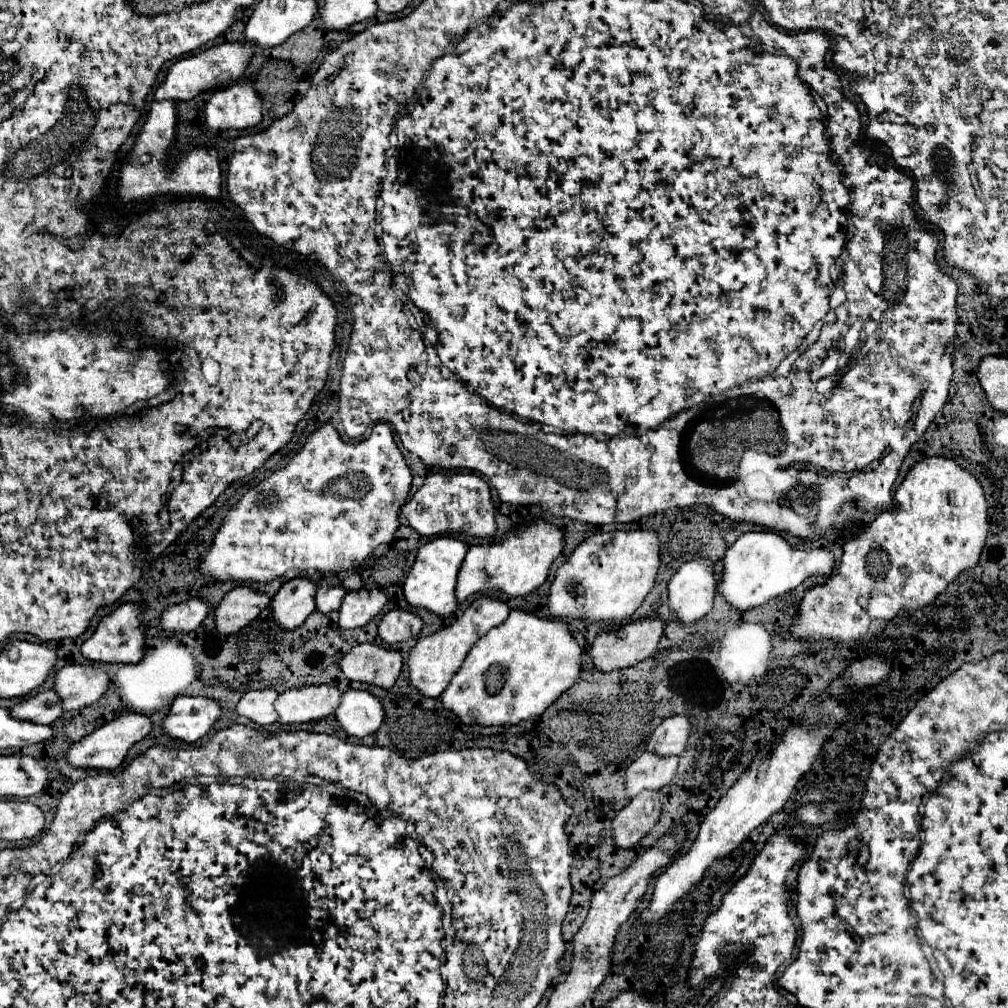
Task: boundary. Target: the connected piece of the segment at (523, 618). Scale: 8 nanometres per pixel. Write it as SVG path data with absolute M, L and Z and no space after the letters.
M511 610L509 618L507 618L503 624L491 628L491 632L487 632L483 638L479 638L479 642L471 648L471 652L467 654L463 666L461 666L459 672L451 678L447 690L441 694L441 704L443 704L445 710L451 710L463 724L479 724L479 726L513 726L513 724L519 724L519 722L523 722L523 720L541 716L541 714L543 714L543 712L545 712L545 710L547 710L547 708L549 708L565 690L569 690L569 688L573 686L575 678L579 676L579 670L581 670L581 648L579 648L579 644L575 642L575 638L571 636L571 632L567 630L565 622L559 622L559 620L541 620L541 618L533 616L533 614L519 612L519 610Z

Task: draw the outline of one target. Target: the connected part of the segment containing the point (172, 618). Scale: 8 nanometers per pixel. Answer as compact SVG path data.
M191 598L187 602L165 608L159 618L159 628L169 632L191 632L205 620L207 614L209 604L199 598Z

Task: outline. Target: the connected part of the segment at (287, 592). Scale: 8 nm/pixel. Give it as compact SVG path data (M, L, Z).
M307 578L285 582L271 600L271 612L277 626L283 630L299 628L315 610L315 592L317 586Z

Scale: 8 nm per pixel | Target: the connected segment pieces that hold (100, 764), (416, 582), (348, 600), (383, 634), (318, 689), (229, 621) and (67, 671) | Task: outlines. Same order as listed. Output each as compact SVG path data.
M123 714L123 716L103 724L101 728L93 730L85 738L81 738L79 742L71 744L67 754L65 754L65 760L67 760L69 766L83 768L83 770L87 770L87 768L93 768L93 770L103 770L103 768L105 770L115 770L123 762L123 758L129 752L129 748L135 742L143 740L149 734L149 730L151 730L151 720L145 718L143 714Z
M439 536L429 542L425 542L415 558L413 568L407 574L407 580L403 584L403 594L405 600L415 606L415 608L425 608L439 618L447 618L455 612L457 600L455 600L455 582L457 582L457 572L467 554L467 544L449 536Z
M357 590L349 592L339 608L339 626L343 630L365 626L371 618L375 618L385 606L387 596L381 590Z
M391 610L379 622L379 638L385 644L397 644L417 636L421 628L423 620L417 614L407 610Z
M305 686L279 694L275 710L281 724L305 724L331 716L339 698L341 692L335 686Z
M247 586L229 590L215 610L215 628L221 636L231 636L249 626L261 610L269 606L269 598Z
M69 664L55 674L53 690L55 690L55 694L59 694L63 710L77 710L77 708L97 702L103 696L103 692L107 690L107 684L109 684L109 678L101 668L97 668L93 664Z

